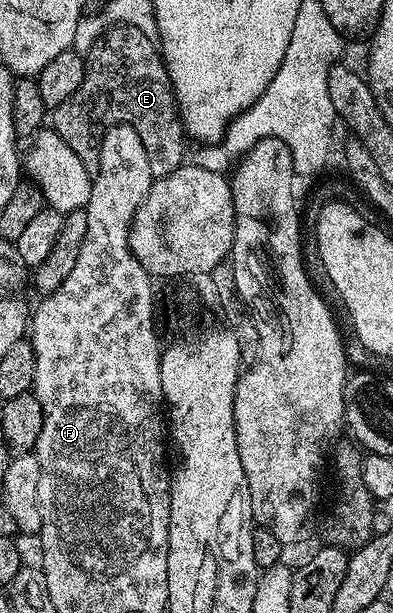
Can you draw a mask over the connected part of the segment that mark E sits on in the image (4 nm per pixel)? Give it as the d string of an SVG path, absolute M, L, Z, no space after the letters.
M117 24L106 29L86 54L85 63L85 78L77 94L73 94L69 102L61 102L49 116L50 127L69 144L69 149L85 167L98 169L99 147L110 125L133 124L143 134L147 124L180 123L162 51L156 41L150 40L136 26Z

